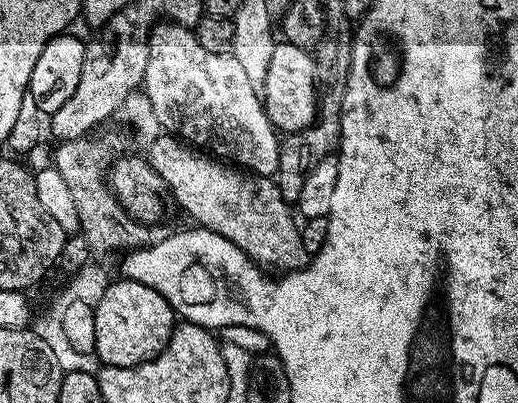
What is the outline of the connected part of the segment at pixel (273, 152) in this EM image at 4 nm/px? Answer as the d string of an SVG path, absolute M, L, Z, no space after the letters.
M158 23L149 34L149 54L143 92L151 99L151 111L166 134L182 141L214 158L237 167L247 167L248 172L259 177L273 177L279 167L279 133L265 113L262 98L256 92L241 93L243 78L239 59L229 53L212 53L199 44L194 30L188 25Z

